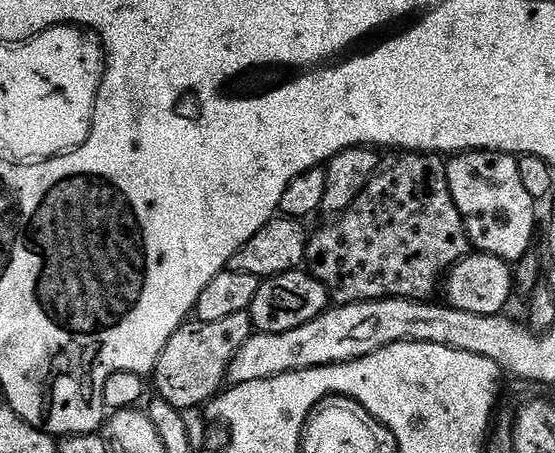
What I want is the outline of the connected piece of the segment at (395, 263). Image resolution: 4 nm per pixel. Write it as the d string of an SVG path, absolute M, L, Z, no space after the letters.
M402 151L386 155L386 159L378 158L371 181L353 204L309 236L304 266L324 285L334 304L376 299L432 300L436 291L438 294L442 276L470 254L469 234L451 197L446 160L436 153Z

